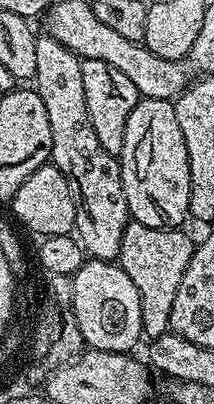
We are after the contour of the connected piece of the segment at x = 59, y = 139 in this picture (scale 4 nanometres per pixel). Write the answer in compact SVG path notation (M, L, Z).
M38 37L35 44L35 89L47 107L51 124L51 162L63 172L69 185L75 188L77 199L76 237L89 258L117 262L121 256L123 232L130 222L127 196L123 196L121 163L118 155L107 152L91 128L87 116L87 96L83 92L82 59L72 54L59 40Z

